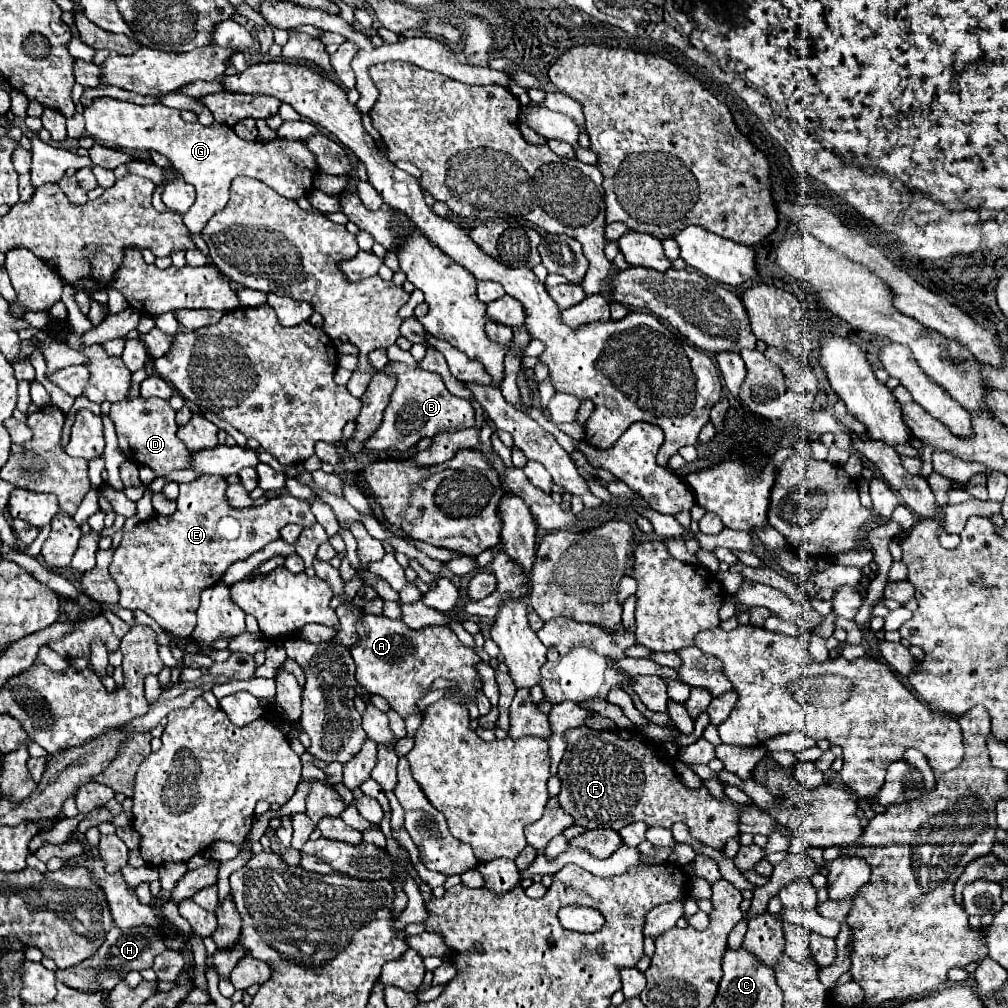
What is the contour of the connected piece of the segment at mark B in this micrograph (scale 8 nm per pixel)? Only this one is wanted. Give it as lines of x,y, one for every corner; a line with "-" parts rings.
388,363
382,371
386,375
396,375
398,381
390,395
390,403
384,411
384,421
376,429
376,433
366,441
366,449
404,453
424,437
474,427
474,407
466,399
450,395
438,373
422,371
404,363

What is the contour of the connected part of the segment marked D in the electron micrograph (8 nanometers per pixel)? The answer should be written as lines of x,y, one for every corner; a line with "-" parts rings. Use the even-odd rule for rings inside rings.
156,397
124,399
112,405
110,419
116,427
120,449
128,457
128,461
148,465
156,475
166,475
170,471
186,469
190,465
190,451
176,435
178,425
174,421
174,409
168,405
168,401

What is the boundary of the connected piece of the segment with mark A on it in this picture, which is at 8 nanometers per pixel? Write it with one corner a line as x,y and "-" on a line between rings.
364,613
358,623
358,645
352,647
352,659
356,663
356,681
368,689
372,695
382,695
388,705
400,715
422,713
418,701
430,691
430,683
438,677
454,679
462,693
446,689
446,697
456,697
466,705
466,697
476,701
476,691
482,689
476,665
480,657
464,647
450,627
428,627
428,629
408,629
402,621
392,621
388,617
376,617

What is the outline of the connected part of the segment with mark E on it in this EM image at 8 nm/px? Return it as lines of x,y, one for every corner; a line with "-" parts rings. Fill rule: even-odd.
202,475
190,483
182,483
176,513
172,513
170,517
150,517
138,523
130,533
124,533
122,543
114,551
114,559
110,565
110,575
116,581
120,593
120,601
118,601
120,607
132,611
140,609
146,615
150,615
162,629
168,629
174,635
186,639
190,637
196,625
196,609
200,605
202,589
216,585
232,563
244,561
252,553
268,545
270,541
276,541
278,531
284,525
298,523
302,527
310,527
312,523
316,523
310,503
296,499
288,493
268,499
260,507
234,509
226,499
226,485
228,485
226,479
220,475
208,475
208,477

